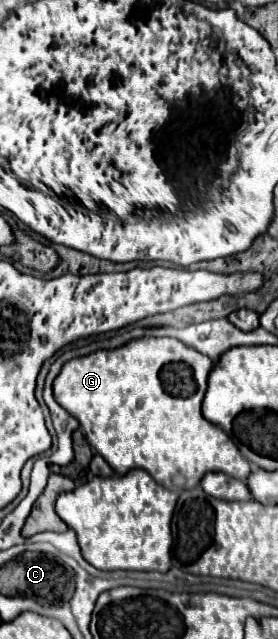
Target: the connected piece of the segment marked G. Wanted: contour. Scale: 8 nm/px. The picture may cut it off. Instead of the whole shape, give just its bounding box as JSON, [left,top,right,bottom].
[52,337,250,491]

